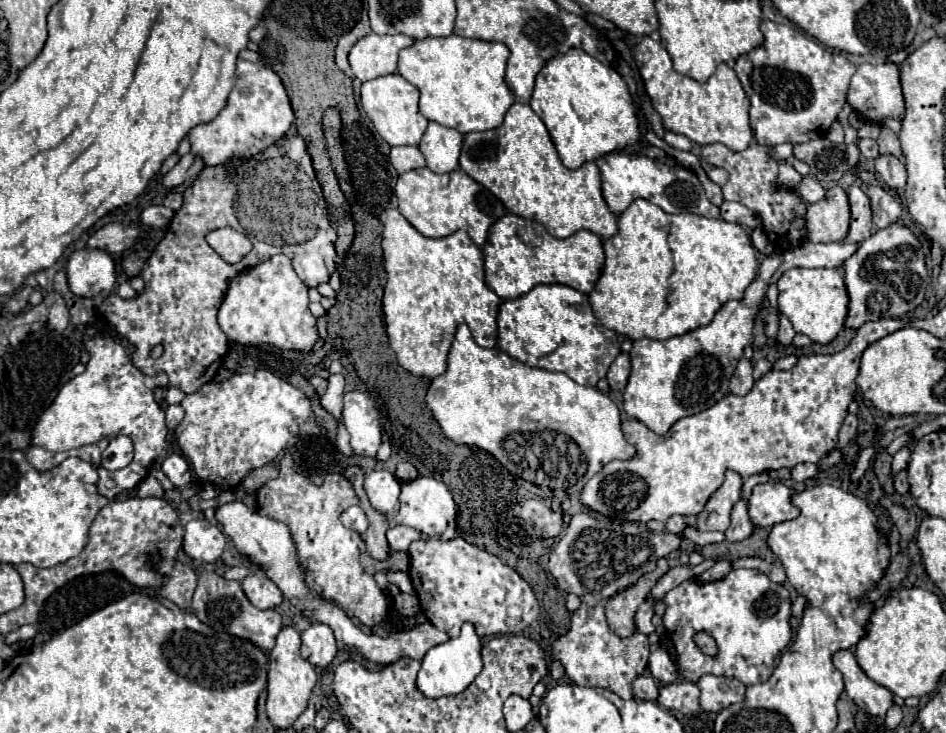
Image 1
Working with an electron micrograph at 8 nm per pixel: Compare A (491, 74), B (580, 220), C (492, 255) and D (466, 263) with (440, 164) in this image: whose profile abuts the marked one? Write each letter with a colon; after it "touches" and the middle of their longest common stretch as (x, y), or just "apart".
A: touches (447, 126)
B: touches (460, 151)
C: apart
D: apart

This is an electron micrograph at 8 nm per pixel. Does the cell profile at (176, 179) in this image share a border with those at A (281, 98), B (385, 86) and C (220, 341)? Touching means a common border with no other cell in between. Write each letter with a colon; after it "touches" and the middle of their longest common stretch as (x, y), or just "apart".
A: touches (199, 156)
B: apart
C: touches (200, 171)

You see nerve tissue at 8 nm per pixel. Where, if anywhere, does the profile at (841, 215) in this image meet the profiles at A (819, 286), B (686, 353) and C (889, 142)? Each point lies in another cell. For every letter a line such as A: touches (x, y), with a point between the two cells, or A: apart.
A: apart
B: touches (824, 242)
C: apart

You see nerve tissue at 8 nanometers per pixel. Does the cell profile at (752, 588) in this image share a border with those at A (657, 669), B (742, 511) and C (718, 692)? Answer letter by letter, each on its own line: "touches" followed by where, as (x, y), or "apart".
A: touches (676, 670)
B: apart
C: touches (723, 676)

